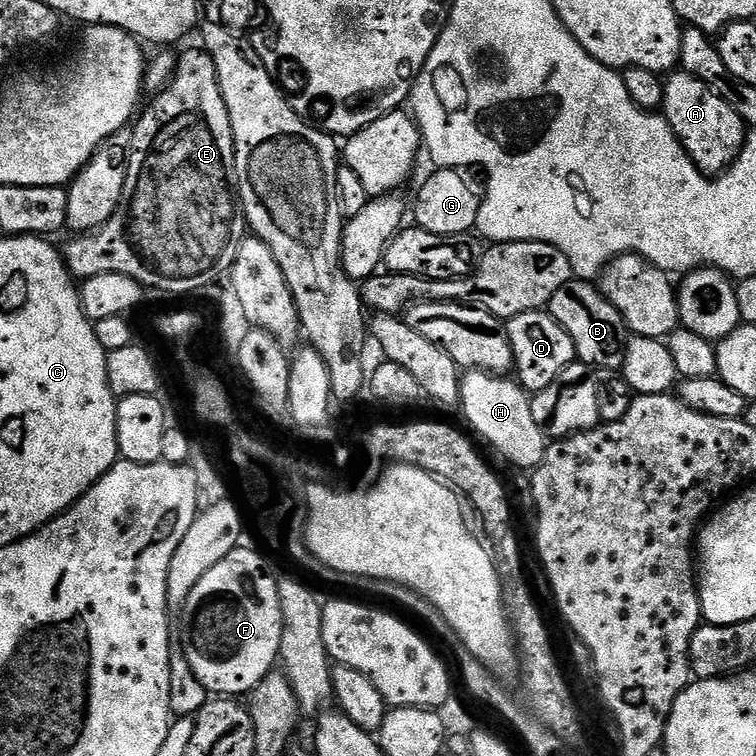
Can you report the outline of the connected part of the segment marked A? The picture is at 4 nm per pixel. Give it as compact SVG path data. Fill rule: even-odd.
M676 70L664 80L664 121L674 130L678 142L694 162L694 166L705 176L712 178L736 161L744 148L746 125L704 80L691 76L686 71Z

